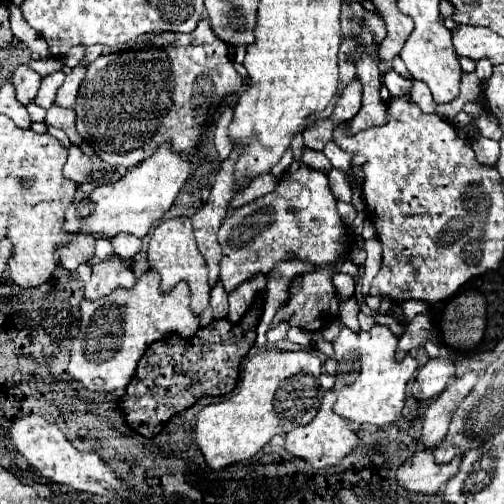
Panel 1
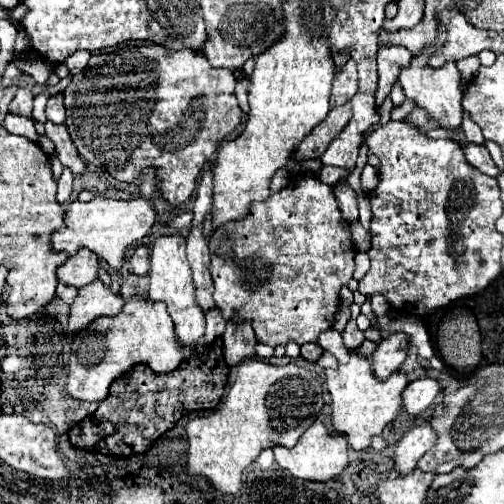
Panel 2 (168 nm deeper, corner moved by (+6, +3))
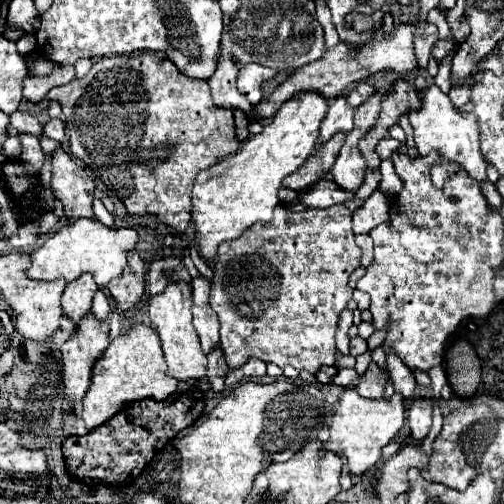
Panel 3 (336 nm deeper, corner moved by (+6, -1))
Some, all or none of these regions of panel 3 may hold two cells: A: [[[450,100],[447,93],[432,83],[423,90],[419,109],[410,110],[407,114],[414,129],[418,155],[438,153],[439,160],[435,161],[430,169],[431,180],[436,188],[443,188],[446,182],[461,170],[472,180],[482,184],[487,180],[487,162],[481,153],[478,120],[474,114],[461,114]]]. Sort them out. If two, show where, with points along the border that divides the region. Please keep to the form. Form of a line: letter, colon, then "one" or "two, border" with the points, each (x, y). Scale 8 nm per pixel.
A: one

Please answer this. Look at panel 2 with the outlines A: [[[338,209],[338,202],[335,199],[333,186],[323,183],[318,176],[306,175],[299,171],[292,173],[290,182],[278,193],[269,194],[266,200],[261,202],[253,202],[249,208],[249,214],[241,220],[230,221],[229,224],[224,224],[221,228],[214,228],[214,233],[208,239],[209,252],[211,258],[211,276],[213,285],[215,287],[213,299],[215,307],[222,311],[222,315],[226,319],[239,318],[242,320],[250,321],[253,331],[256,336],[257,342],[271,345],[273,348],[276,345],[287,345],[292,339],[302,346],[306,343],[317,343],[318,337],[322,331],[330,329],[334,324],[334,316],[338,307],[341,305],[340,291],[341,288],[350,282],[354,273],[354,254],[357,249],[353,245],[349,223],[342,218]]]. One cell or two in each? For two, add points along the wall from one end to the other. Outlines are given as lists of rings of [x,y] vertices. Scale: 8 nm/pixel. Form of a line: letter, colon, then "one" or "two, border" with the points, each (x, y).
A: one

